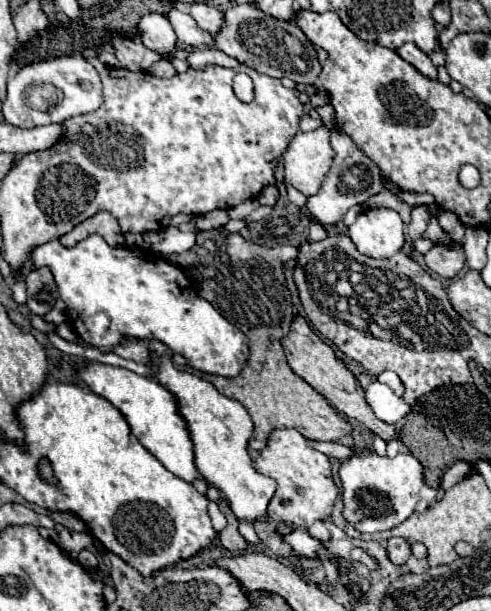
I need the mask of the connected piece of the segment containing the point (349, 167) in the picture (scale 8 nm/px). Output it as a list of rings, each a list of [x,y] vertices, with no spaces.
[[[332,130],[330,134],[330,142],[332,148],[336,152],[334,162],[330,172],[326,174],[318,194],[308,196],[306,200],[306,208],[308,212],[314,216],[314,220],[318,220],[322,226],[330,226],[330,224],[338,224],[340,218],[356,204],[366,204],[368,198],[372,198],[374,194],[378,194],[382,190],[382,176],[378,172],[378,168],[356,148],[356,144],[352,142],[352,138],[348,134],[344,134],[342,130]]]

